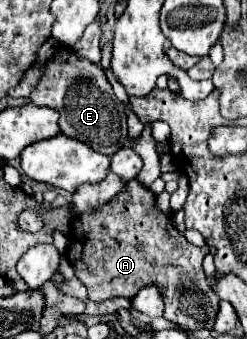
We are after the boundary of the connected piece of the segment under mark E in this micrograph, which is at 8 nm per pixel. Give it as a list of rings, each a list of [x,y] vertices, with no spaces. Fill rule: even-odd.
[[[59,46],[53,58],[47,62],[45,76],[31,94],[31,100],[39,106],[49,106],[61,114],[59,128],[65,136],[81,140],[105,156],[113,156],[127,138],[127,120],[121,100],[111,90],[111,84],[101,66],[77,58],[67,46]],[[67,96],[67,114],[65,114]]]

